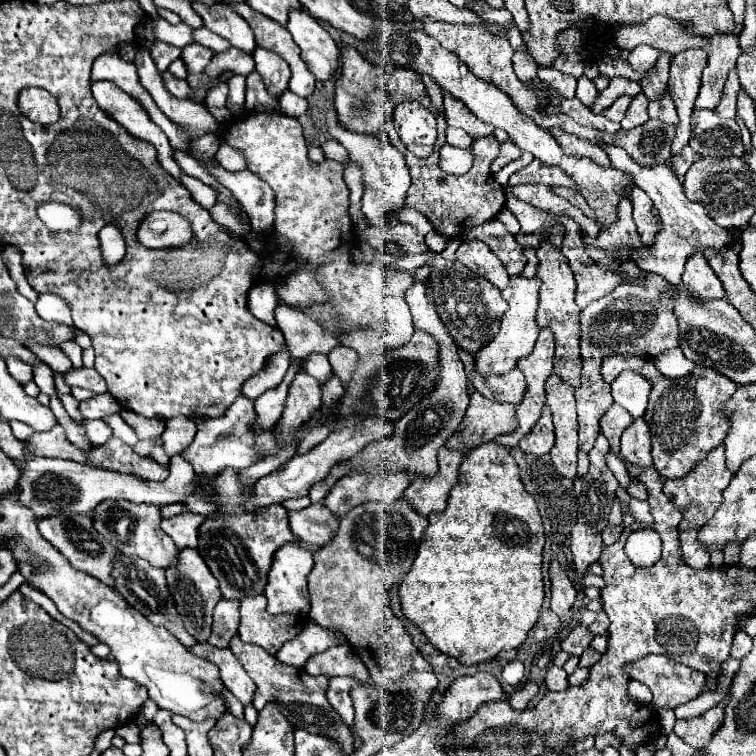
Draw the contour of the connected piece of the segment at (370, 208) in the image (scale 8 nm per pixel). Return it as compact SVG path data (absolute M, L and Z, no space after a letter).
M325 102L325 122L327 122L327 130L331 134L333 140L337 140L341 146L345 146L345 150L349 152L349 158L353 158L361 170L363 170L363 214L367 216L367 220L373 226L381 226L381 218L383 218L383 226L393 226L397 224L395 216L385 216L385 214L393 214L395 210L405 208L405 194L411 186L411 176L409 176L409 168L405 164L403 154L387 140L381 140L373 134L355 134L349 132L347 128L343 128L337 120L337 112L333 102Z

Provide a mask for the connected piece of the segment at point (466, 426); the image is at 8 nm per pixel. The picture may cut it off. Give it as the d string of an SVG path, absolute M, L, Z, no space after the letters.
M479 392L471 394L471 404L459 426L461 450L473 450L501 434L511 434L517 428L515 406L505 402L493 402Z

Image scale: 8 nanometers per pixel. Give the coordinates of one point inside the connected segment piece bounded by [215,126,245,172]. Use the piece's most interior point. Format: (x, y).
(230, 159)

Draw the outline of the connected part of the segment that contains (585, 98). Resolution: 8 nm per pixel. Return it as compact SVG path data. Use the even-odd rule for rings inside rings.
M581 76L579 78L579 84L577 84L577 98L585 104L585 106L591 106L597 98L597 88L595 84L587 78L587 76Z

